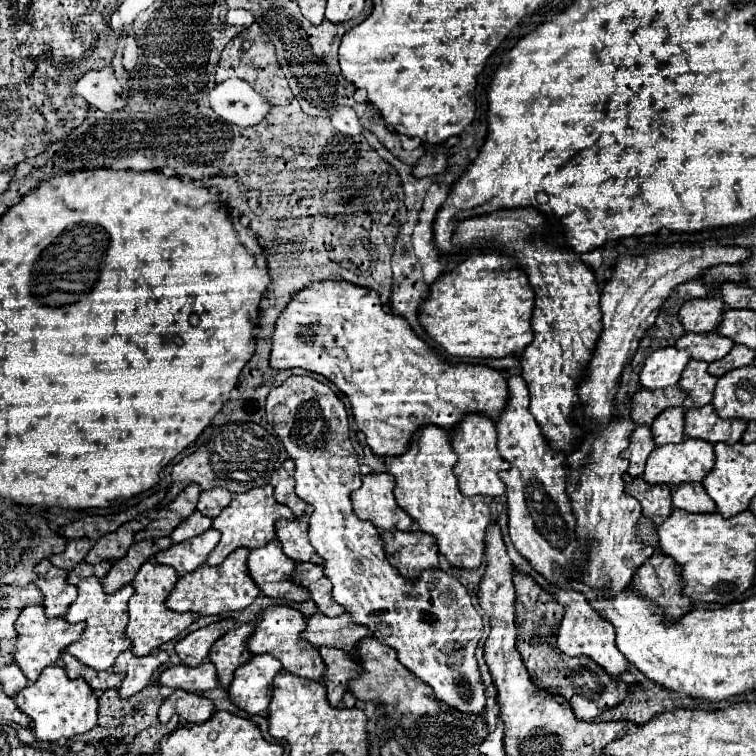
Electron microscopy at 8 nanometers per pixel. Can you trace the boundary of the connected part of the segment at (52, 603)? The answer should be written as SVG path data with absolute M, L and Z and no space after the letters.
M41 560L35 568L39 574L35 584L45 596L45 614L49 618L63 616L77 598L77 588L67 582L67 570L53 566L49 560Z

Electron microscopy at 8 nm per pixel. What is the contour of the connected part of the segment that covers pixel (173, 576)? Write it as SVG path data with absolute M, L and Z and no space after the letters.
M147 560L137 576L133 578L131 586L135 588L135 594L129 600L129 626L127 626L127 636L131 638L131 652L135 656L145 656L157 650L161 644L177 638L183 630L187 630L193 622L193 614L189 612L173 612L165 606L165 600L169 592L177 584L177 572L165 564L157 564L153 560Z

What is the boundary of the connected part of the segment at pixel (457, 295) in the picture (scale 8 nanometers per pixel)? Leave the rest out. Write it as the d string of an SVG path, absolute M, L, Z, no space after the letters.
M471 252L453 270L443 272L429 288L429 296L423 300L419 310L419 322L425 332L451 356L469 358L503 358L509 354L521 354L533 340L531 312L535 294L529 288L527 276L517 268L513 258L497 252Z

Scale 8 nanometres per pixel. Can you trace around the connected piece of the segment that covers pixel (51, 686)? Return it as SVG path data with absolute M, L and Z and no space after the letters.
M47 666L39 680L23 688L15 696L17 708L33 720L33 732L37 740L57 742L59 738L73 738L91 730L97 724L97 698L83 678L71 680L63 666Z

